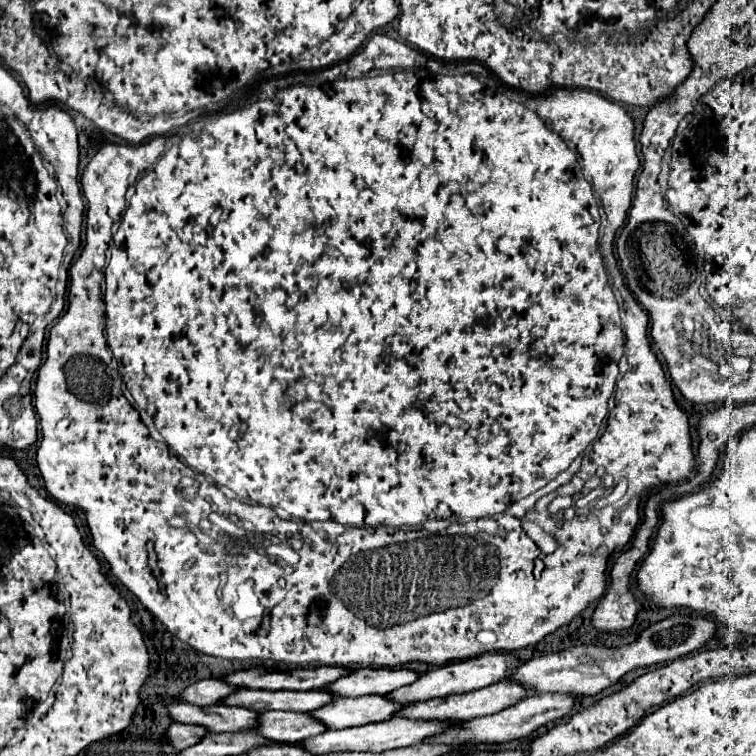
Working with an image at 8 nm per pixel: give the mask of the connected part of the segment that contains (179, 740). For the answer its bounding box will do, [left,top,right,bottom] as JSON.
[167,723,207,751]

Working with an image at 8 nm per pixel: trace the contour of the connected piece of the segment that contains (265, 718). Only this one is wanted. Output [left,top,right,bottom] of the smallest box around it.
[253,711,327,743]

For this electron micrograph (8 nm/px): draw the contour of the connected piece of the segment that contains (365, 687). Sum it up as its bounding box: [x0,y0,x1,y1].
[327,667,419,697]

